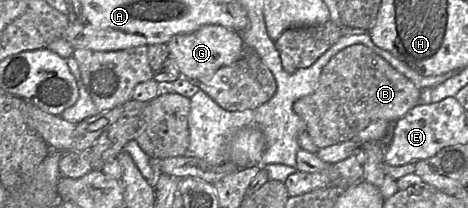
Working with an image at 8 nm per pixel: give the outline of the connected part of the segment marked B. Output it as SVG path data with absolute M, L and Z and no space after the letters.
M355 44L342 49L330 59L322 70L317 90L295 101L293 111L304 121L305 131L321 149L352 140L360 131L378 120L396 122L419 105L420 93L420 88L381 56L364 45Z

